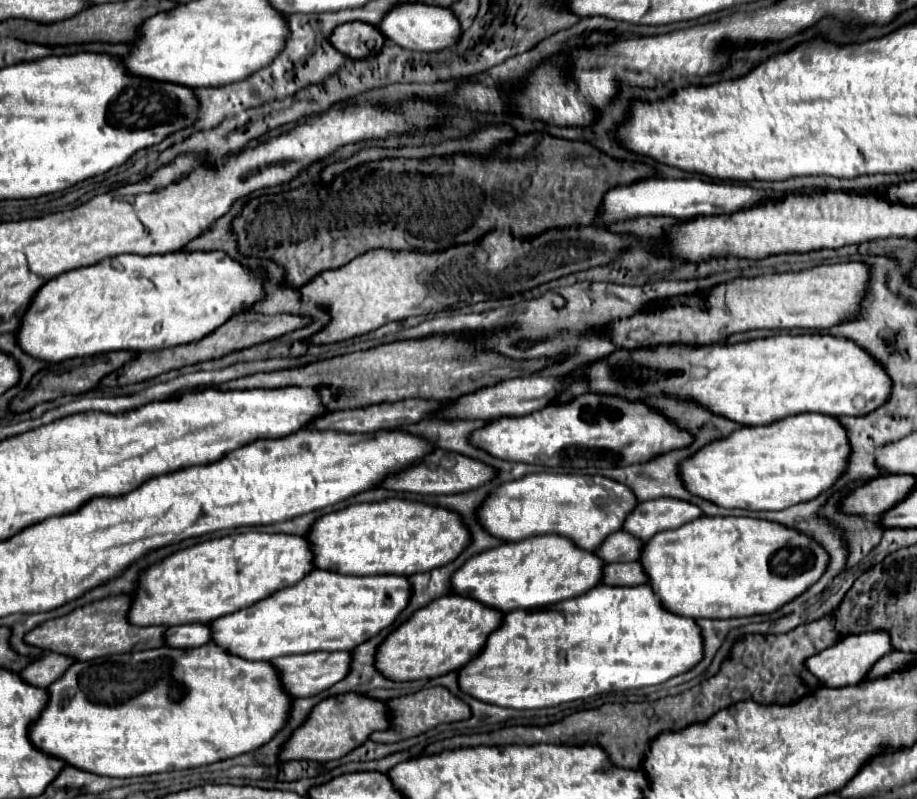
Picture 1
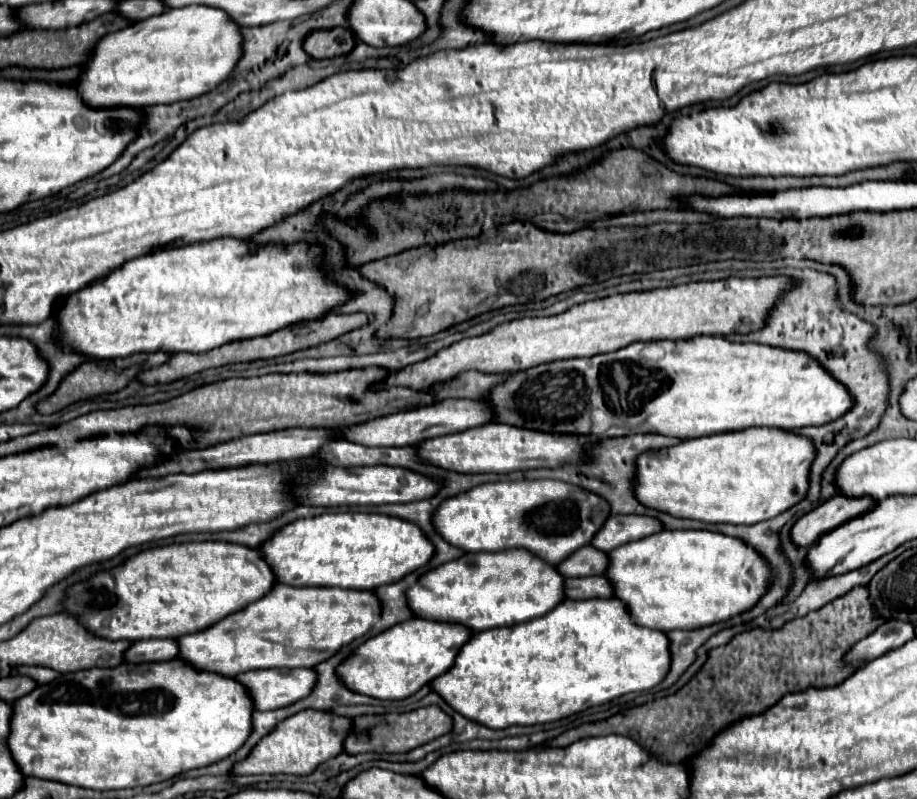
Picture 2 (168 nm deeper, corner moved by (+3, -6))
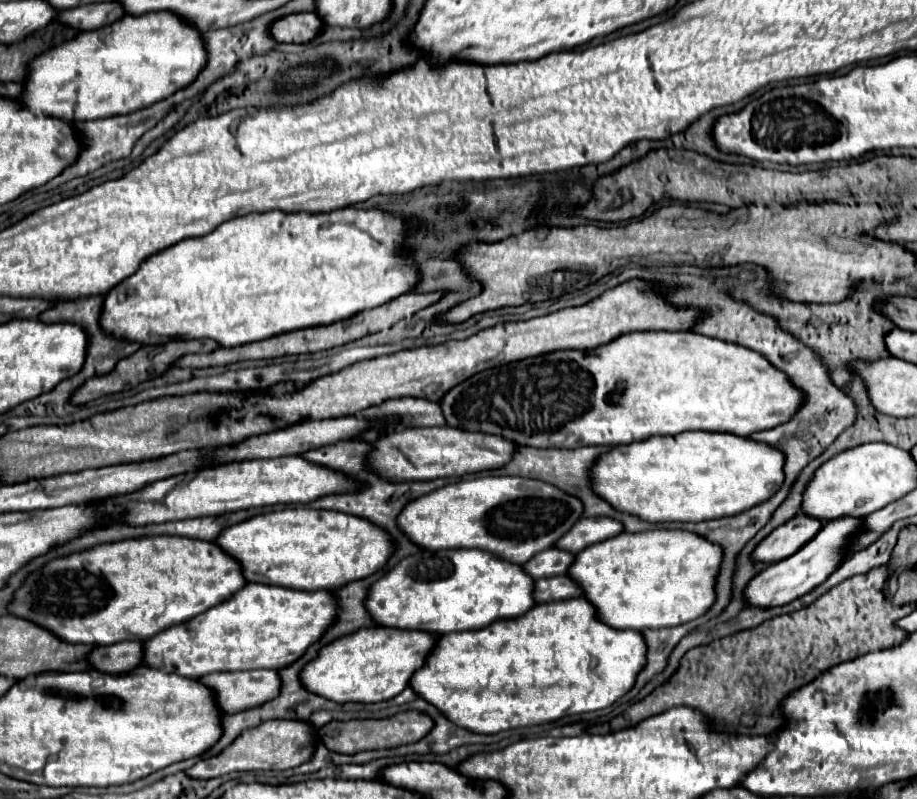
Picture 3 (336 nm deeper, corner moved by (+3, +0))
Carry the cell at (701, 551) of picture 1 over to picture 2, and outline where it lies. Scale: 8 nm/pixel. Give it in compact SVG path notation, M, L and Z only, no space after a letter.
M659 531L617 547L609 551L607 557L609 567L605 577L611 581L615 597L627 605L627 611L635 617L633 621L639 623L639 627L663 633L673 629L699 629L739 615L757 603L769 583L769 565L757 551L743 547L739 539L711 531Z

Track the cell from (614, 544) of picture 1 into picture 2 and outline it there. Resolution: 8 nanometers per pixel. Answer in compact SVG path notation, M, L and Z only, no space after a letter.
M587 545L579 551L571 553L569 559L555 565L555 569L563 577L587 577L587 575L603 575L607 569L607 553Z

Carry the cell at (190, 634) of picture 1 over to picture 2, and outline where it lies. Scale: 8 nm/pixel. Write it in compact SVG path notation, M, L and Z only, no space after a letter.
M175 639L135 641L123 655L125 663L153 663L175 659Z

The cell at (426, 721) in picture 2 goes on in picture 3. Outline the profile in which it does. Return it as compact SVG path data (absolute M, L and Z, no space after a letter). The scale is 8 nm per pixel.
M403 711L387 719L351 719L351 721L331 721L319 729L323 745L337 753L359 753L367 749L391 749L407 743L421 741L433 729L433 721L427 713L421 711Z

